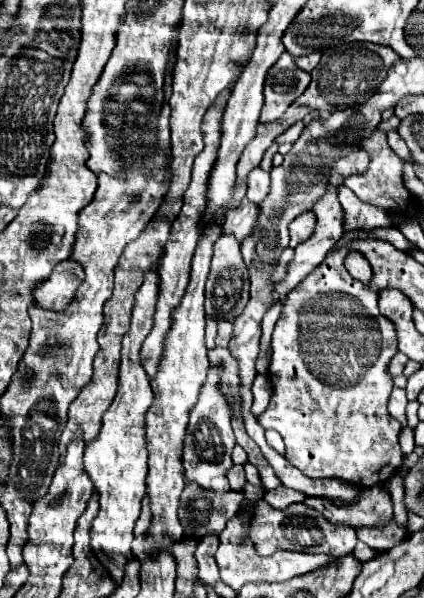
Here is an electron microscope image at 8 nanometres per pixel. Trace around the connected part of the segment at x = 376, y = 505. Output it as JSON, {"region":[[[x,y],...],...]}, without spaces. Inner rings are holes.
{"region":[[[382,485],[364,489],[362,499],[356,505],[336,507],[330,501],[320,501],[318,497],[308,497],[304,505],[322,513],[332,525],[344,525],[352,529],[384,527],[384,523],[392,521],[390,493]]]}

